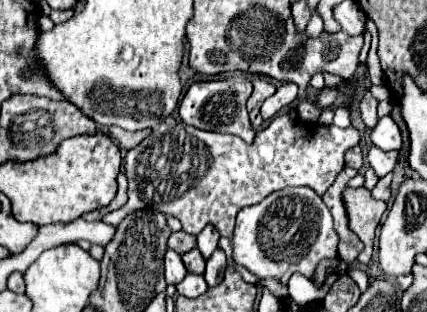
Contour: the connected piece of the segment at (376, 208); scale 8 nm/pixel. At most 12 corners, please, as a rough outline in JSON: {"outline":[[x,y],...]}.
{"outline":[[344,189],[350,229],[364,243],[370,263],[374,231],[386,211],[368,189]]}

